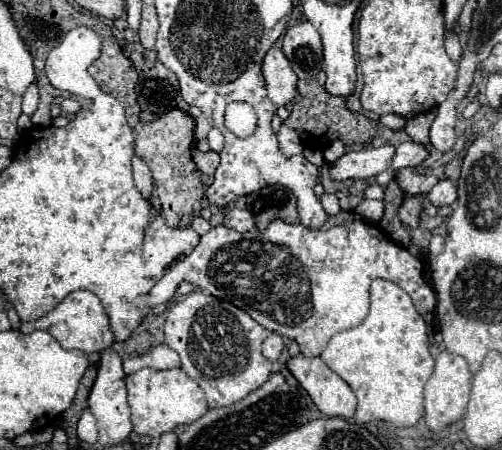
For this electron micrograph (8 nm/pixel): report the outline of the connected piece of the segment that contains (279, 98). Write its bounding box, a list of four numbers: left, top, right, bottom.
[262,46,296,106]

